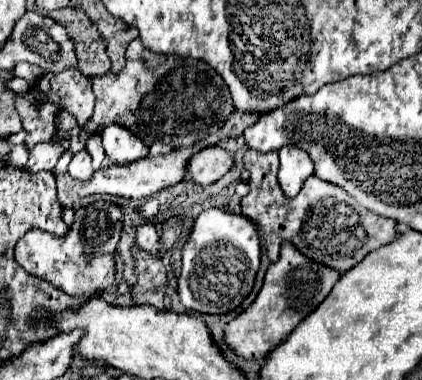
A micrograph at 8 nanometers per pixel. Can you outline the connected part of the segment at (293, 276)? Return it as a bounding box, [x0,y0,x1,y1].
[224,243,340,361]

